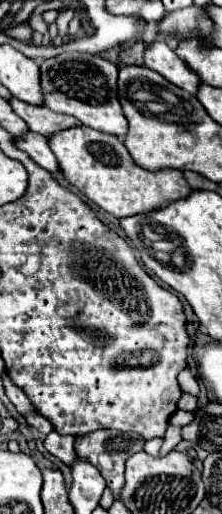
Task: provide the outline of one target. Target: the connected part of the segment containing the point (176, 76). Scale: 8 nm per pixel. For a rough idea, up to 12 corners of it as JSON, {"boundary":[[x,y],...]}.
{"boundary":[[163,42],[145,50],[145,66],[197,94],[201,80]]}

